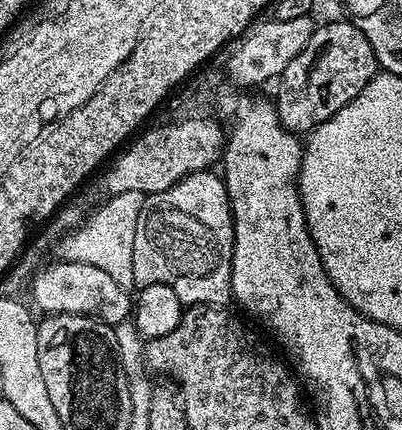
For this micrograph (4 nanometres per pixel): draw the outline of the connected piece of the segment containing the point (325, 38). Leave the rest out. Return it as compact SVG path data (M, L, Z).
M348 20L326 22L317 27L314 35L304 44L304 52L278 75L278 98L273 99L282 127L295 136L305 136L324 120L336 116L368 85L380 67L368 44L368 36Z

